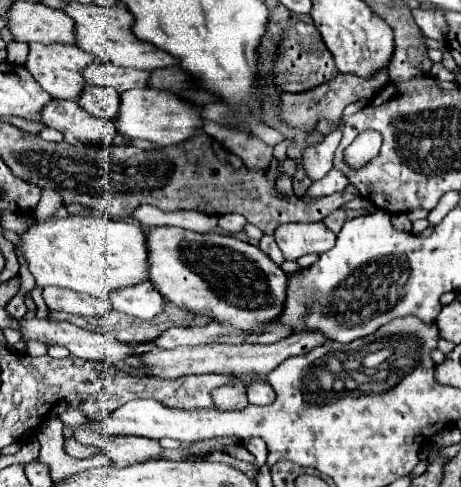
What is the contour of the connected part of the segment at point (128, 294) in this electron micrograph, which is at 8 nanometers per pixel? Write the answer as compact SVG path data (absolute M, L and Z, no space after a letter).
M149 281L115 289L109 293L109 299L117 311L139 317L143 321L159 315L159 311L163 311L165 301L163 295L159 295L159 291L155 291L155 287Z

